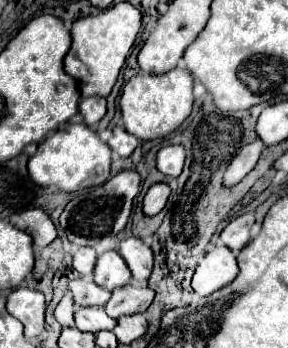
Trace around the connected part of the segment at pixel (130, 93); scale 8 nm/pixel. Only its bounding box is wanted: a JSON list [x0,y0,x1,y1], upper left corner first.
[120,69,192,141]

